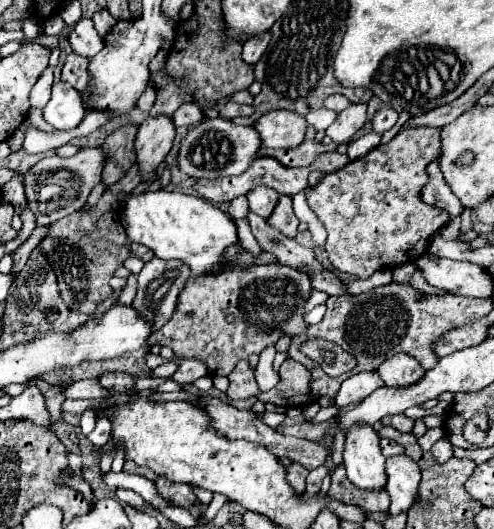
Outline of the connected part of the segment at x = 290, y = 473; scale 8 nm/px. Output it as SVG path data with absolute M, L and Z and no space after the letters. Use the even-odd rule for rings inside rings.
M296 462L286 468L286 480L288 480L288 484L294 488L296 494L302 494L302 492L304 492L306 476L308 476L308 470L306 470L304 466L296 464Z

